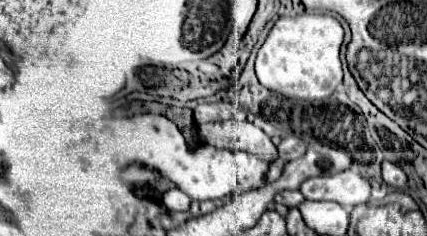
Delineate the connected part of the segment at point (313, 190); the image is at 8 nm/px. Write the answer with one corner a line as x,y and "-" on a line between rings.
354,170
308,178
298,190
306,200
328,200
342,204
344,208
354,208
370,198
370,182

